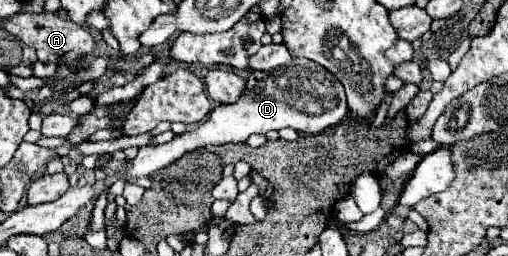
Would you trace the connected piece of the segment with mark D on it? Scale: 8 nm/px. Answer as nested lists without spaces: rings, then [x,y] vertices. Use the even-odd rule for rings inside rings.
[[[293,58],[291,66],[287,70],[271,70],[269,74],[265,72],[251,72],[249,80],[247,80],[247,90],[245,94],[239,98],[239,102],[229,104],[229,106],[217,106],[209,118],[205,122],[201,122],[195,130],[185,132],[175,136],[171,142],[161,144],[161,146],[143,146],[139,148],[139,154],[135,160],[129,162],[129,178],[141,178],[141,176],[151,176],[155,170],[161,170],[163,166],[169,166],[171,162],[175,162],[177,158],[181,158],[183,154],[195,150],[195,148],[203,148],[209,144],[229,144],[229,142],[245,142],[251,134],[265,134],[269,130],[281,130],[281,128],[293,128],[299,134],[319,134],[331,126],[337,126],[341,120],[345,120],[347,116],[347,102],[345,102],[345,92],[343,86],[337,78],[333,78],[333,74],[329,74],[329,70],[325,70],[323,66],[317,66],[313,60],[307,58]]]

